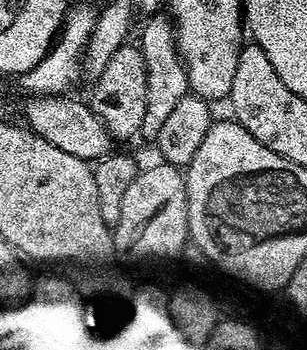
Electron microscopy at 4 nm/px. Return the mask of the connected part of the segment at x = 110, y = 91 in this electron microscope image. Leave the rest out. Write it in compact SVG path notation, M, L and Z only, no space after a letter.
M132 43L118 47L118 51L110 55L110 63L106 63L102 75L95 77L91 83L90 104L108 134L117 140L132 136L135 138L146 115L146 63L140 48Z

